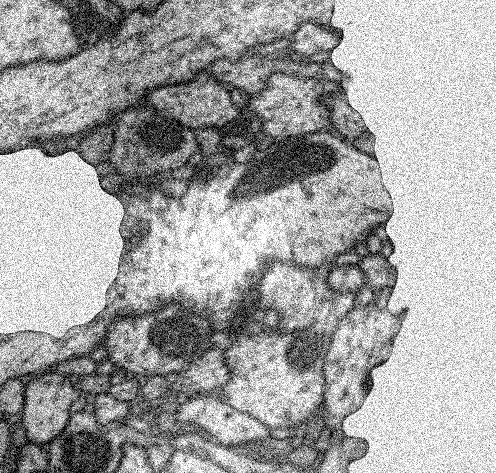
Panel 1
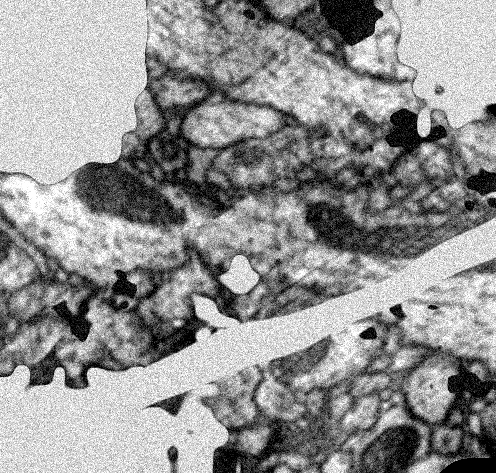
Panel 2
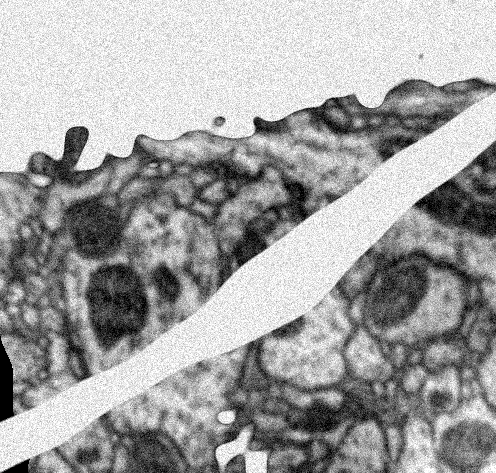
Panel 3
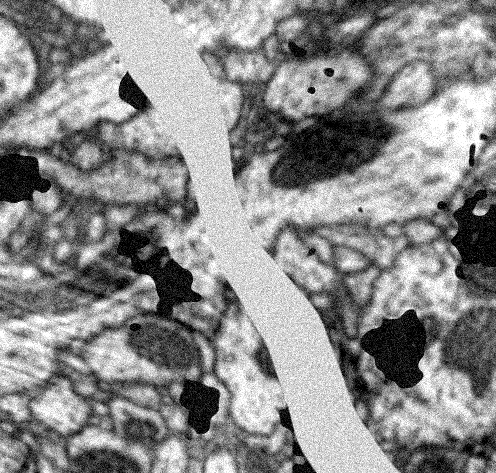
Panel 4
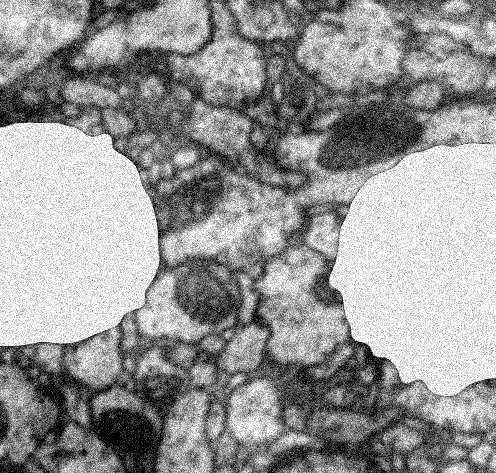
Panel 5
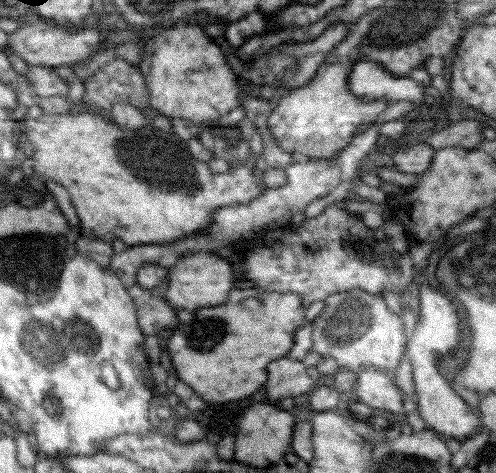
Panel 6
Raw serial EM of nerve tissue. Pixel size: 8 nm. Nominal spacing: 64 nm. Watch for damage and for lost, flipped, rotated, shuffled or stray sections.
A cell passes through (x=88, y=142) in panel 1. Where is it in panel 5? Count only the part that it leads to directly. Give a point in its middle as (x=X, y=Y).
(x=152, y=87)

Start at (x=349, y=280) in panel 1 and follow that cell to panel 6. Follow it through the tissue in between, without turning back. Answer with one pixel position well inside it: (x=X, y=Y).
(x=151, y=277)

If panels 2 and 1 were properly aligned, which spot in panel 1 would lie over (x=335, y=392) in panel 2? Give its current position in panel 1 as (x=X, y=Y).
(x=137, y=379)

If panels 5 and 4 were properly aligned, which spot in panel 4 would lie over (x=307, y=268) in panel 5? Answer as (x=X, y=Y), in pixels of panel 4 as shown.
(x=246, y=327)

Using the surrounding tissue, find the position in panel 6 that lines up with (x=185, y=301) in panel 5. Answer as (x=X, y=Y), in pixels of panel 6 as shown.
(x=359, y=328)

